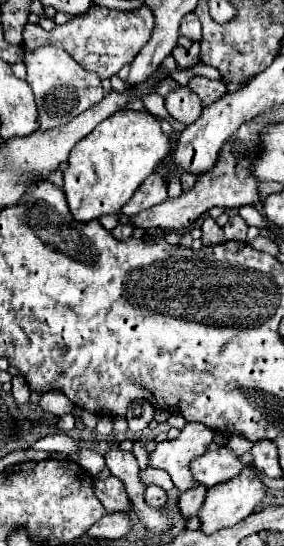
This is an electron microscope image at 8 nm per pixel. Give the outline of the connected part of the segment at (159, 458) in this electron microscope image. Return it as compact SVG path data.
M186 422L176 440L164 440L156 444L156 450L148 456L148 464L152 468L166 470L178 490L188 490L196 484L188 464L192 458L206 452L206 446L212 442L212 438L214 430L208 426L202 426L200 422Z

